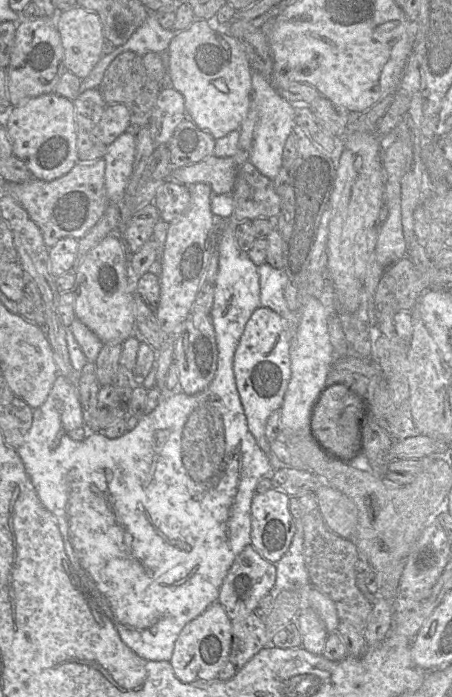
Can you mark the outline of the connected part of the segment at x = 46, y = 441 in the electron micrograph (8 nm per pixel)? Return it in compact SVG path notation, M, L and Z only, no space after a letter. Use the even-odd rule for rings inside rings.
M228 219L222 226L221 243L217 244L217 250L219 268L213 304L209 314L215 331L217 367L215 376L207 388L193 395L188 395L182 391L170 394L163 398L150 414L143 415L133 430L124 433L121 437L108 439L103 433L91 433L82 441L74 441L69 437L69 432L84 425L77 388L66 377L58 375L45 402L39 408L33 409L31 428L24 443L17 450L41 503L58 526L74 575L83 584L88 596L97 602L99 607L101 604L101 609L112 622L122 642L136 655L152 662L169 662L181 629L218 601L223 579L235 558L246 546L251 544L251 504L256 494L256 485L262 477L270 477L273 472L269 458L258 446L248 428L236 387L233 357L245 324L257 307L267 307L278 313L285 319L288 328L295 323L296 314L288 309L285 301L286 275L284 270L273 268L267 262L256 266L249 258L248 253L239 248L234 234L234 222L231 219ZM56 400L63 402L61 412L58 412L54 407Z

